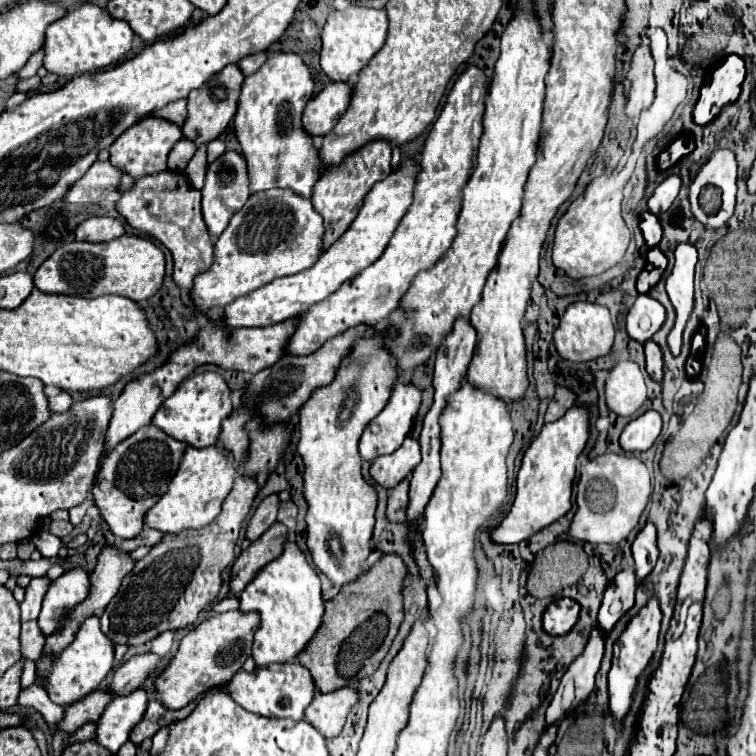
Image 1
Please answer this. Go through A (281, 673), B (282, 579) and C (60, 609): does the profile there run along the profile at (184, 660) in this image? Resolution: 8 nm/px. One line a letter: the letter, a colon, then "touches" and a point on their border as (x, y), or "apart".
A: touches (230, 679)
B: touches (256, 628)
C: apart

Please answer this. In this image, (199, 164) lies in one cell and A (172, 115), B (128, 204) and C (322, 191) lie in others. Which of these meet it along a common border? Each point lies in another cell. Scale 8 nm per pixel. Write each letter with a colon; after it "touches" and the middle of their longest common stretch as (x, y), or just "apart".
A: apart
B: touches (189, 183)
C: apart

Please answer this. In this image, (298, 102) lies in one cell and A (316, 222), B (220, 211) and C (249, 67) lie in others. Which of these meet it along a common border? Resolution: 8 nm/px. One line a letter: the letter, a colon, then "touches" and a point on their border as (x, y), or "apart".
A: touches (285, 188)
B: touches (247, 171)
C: touches (258, 68)

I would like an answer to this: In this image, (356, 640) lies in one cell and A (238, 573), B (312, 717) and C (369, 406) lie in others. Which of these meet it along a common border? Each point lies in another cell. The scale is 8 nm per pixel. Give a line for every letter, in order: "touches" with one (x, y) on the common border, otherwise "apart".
A: apart
B: touches (336, 689)
C: touches (350, 582)

